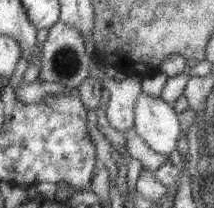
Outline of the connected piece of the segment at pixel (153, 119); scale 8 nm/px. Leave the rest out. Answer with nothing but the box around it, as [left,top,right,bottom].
[135,92,183,157]

